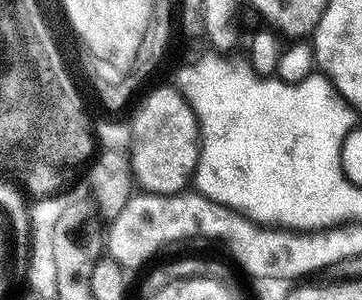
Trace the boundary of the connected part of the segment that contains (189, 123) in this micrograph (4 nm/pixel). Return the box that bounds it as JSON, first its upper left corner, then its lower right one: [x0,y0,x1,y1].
[131,85,201,194]

